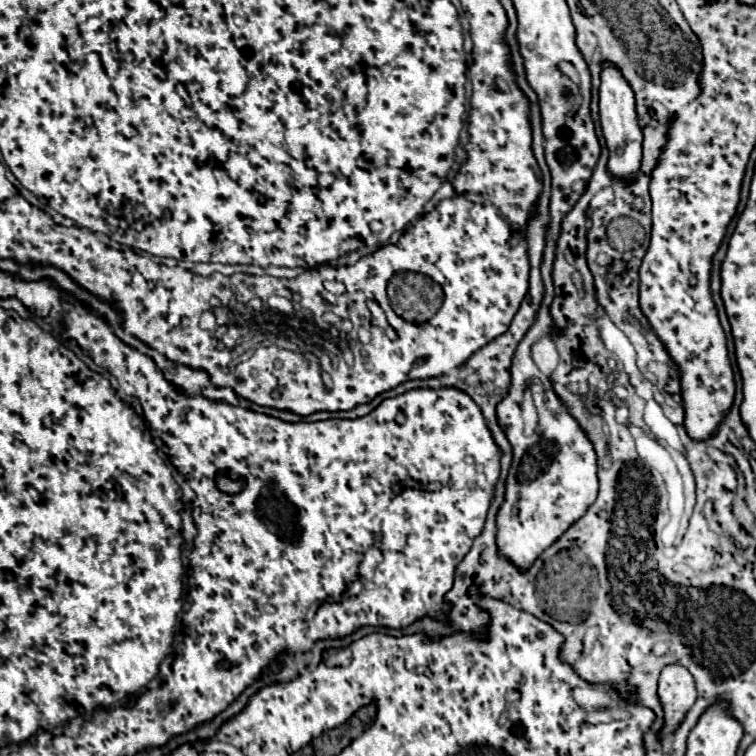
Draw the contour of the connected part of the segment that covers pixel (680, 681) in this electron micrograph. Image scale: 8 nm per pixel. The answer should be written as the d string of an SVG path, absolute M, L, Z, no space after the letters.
M675 662L663 668L659 676L659 698L665 710L665 728L661 734L671 734L697 700L695 680L685 666Z

